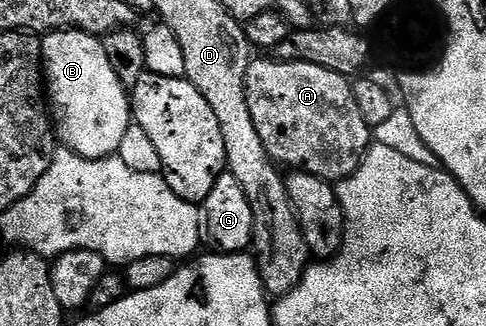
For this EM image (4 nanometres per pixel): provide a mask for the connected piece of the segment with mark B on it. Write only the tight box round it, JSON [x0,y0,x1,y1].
[42,31,133,159]

